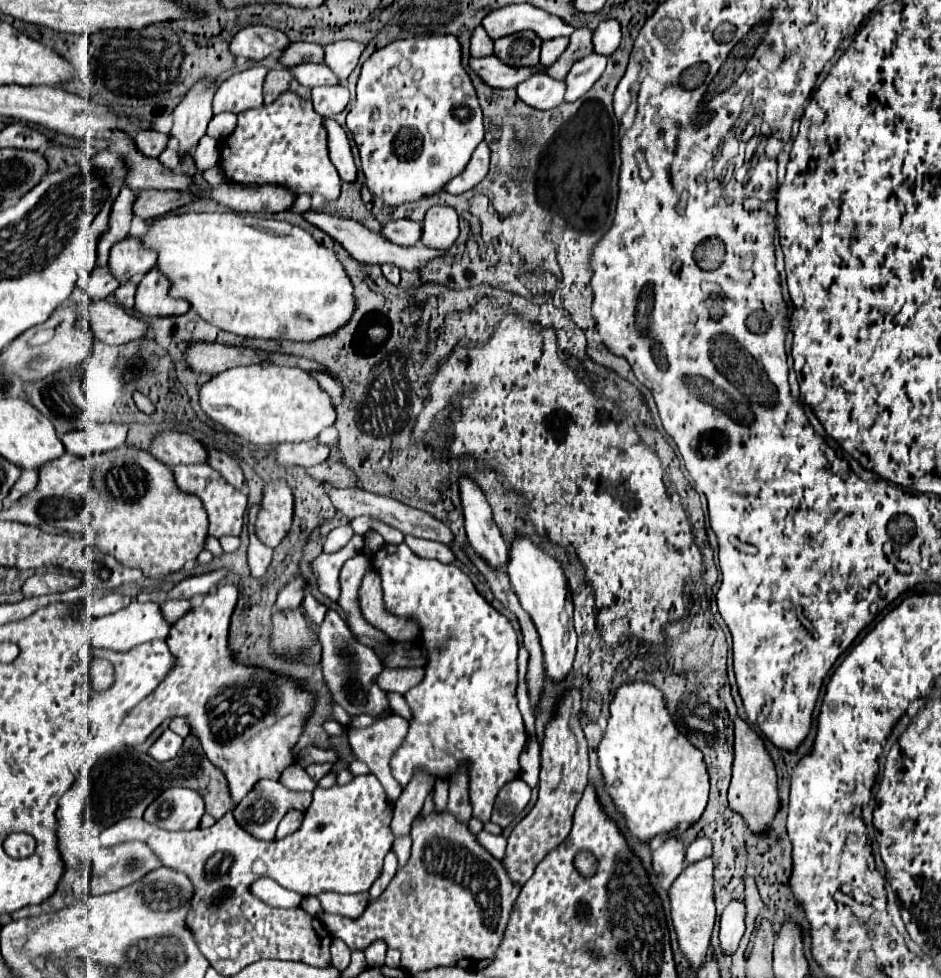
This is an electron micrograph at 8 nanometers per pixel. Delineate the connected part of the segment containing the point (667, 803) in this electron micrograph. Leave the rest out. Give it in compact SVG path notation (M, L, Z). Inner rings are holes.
M627 682L619 686L611 700L611 716L605 730L605 736L599 744L599 766L605 776L607 790L627 820L629 832L641 842L649 842L657 834L669 834L679 828L685 820L689 826L697 822L705 810L709 794L709 774L701 756L685 736L681 736L677 724L671 720L669 710L665 708L665 698L649 682Z

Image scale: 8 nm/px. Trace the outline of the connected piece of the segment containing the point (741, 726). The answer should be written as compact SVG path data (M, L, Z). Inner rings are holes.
M739 716L735 720L733 750L735 750L735 760L733 760L733 778L729 786L729 808L743 818L743 822L753 834L763 834L771 826L771 820L779 810L775 764L765 748L763 738L755 730L751 730L747 722L741 720Z

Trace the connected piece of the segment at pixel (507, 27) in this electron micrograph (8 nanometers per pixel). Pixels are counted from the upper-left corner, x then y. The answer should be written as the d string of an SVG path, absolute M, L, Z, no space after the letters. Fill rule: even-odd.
M509 4L499 10L493 10L485 16L483 28L491 40L531 30L541 40L551 40L559 36L571 36L575 28L565 24L561 18L535 8L533 4Z

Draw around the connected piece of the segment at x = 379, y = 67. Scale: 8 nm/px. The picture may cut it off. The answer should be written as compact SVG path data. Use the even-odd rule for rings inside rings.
M429 36L425 40L411 40L409 38L409 40L397 40L381 50L377 50L361 68L361 78L357 82L357 102L351 108L351 112L347 114L347 128L351 130L353 140L359 148L367 188L377 198L383 198L385 204L405 204L405 202L413 202L413 200L419 200L419 198L425 198L425 196L439 192L453 176L457 176L459 172L465 170L465 164L469 162L473 150L483 140L483 114L481 114L481 108L479 108L479 102L475 96L473 84L469 80L469 74L461 66L461 46L459 46L457 38L455 36Z

